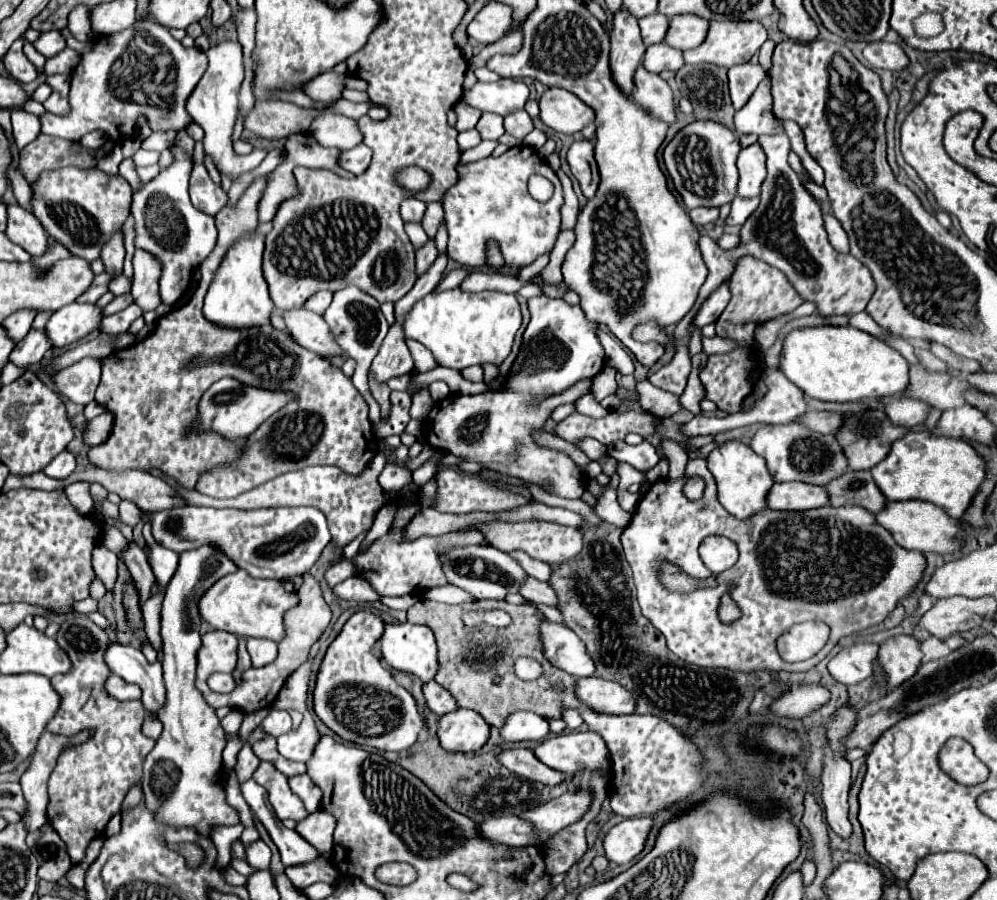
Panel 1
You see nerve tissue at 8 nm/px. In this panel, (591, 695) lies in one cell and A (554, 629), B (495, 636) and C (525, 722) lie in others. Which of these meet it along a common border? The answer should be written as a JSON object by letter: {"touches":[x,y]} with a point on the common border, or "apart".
{"A":{"touches":[585,676]},"B":{"touches":[576,695]},"C":"apart"}

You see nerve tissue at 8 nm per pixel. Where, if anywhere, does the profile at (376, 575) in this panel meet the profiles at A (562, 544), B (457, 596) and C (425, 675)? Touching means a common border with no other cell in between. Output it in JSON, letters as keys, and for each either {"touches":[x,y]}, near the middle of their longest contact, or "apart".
{"A":{"touches":[480,532]},"B":{"touches":[433,586]},"C":"apart"}

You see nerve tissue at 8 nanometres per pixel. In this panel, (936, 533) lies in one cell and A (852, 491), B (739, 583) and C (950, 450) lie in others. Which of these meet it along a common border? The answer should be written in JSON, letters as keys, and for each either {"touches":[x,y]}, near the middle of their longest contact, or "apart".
{"A":{"touches":[883,508]},"B":{"touches":[892,536]},"C":{"touches":[928,502]}}

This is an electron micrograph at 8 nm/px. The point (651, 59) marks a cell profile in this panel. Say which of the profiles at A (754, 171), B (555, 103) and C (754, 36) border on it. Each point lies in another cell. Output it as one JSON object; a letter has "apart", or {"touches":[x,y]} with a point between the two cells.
{"A":"apart","B":"apart","C":{"touches":[683,59]}}

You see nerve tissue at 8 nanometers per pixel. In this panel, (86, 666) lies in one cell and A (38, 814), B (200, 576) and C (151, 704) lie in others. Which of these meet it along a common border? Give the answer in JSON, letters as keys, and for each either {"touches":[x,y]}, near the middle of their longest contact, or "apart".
{"A":{"touches":[48,779]},"B":{"touches":[144,761]},"C":{"touches":[105,660]}}

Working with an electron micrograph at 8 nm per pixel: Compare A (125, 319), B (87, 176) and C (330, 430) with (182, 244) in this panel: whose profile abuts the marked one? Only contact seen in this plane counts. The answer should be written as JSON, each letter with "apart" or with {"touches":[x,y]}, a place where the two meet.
{"A":"apart","B":{"touches":[131,203]},"C":{"touches":[215,242]}}

